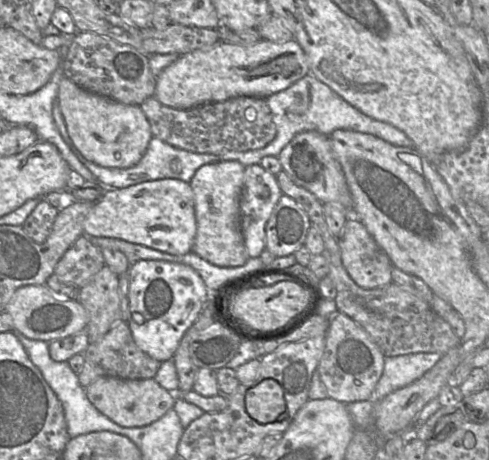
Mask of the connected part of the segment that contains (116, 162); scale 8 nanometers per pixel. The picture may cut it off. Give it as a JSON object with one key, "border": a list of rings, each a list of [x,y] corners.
{"border":[[[65,78],[59,82],[57,101],[68,134],[90,162],[106,168],[130,168],[143,157],[153,138],[147,117],[138,105],[126,105],[91,93]]]}

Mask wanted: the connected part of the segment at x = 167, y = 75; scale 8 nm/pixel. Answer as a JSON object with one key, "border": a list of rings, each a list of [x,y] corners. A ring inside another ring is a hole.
{"border":[[[259,40],[249,45],[237,45],[218,42],[214,45],[184,54],[166,67],[156,77],[154,97],[163,105],[187,110],[207,103],[226,101],[240,96],[264,98],[289,88],[296,81],[309,73],[309,65],[305,52],[295,40],[275,43]]]}

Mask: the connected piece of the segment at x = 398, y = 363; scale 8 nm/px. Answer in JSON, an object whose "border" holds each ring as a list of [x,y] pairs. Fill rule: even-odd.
{"border":[[[413,353],[385,357],[384,370],[374,390],[374,400],[382,400],[402,389],[430,370],[442,357],[439,353]]]}

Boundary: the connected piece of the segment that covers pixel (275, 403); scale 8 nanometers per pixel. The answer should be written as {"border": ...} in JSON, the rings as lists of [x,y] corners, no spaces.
{"border":[[[274,379],[262,380],[247,390],[245,410],[259,424],[277,421],[286,410],[282,387]]]}

